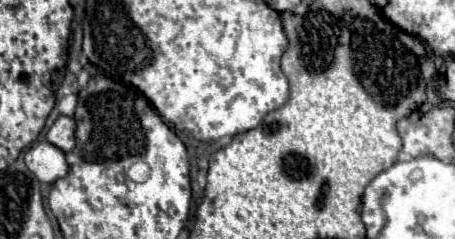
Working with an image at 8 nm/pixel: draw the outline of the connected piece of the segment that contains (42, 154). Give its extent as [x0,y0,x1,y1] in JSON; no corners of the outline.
[25,141,67,183]

